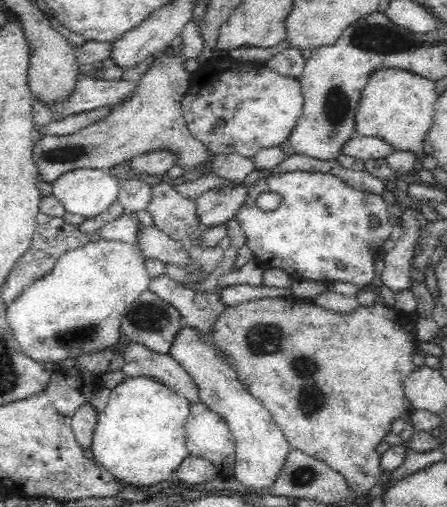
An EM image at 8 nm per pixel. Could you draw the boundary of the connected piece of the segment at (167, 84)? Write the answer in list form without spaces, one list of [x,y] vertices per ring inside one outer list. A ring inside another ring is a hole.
[[[161,53],[153,60],[147,71],[137,82],[137,89],[133,93],[133,97],[119,103],[103,119],[99,119],[99,121],[93,122],[73,134],[53,137],[43,136],[34,145],[34,163],[36,163],[38,179],[52,183],[65,172],[74,169],[96,169],[108,172],[109,167],[120,164],[121,161],[131,161],[138,155],[155,151],[165,151],[173,154],[175,156],[173,162],[183,168],[184,171],[200,168],[199,177],[214,173],[212,171],[211,152],[201,141],[192,136],[182,114],[181,99],[183,99],[183,95],[185,95],[190,84],[190,72],[187,71],[185,66],[186,60],[183,55]]]

